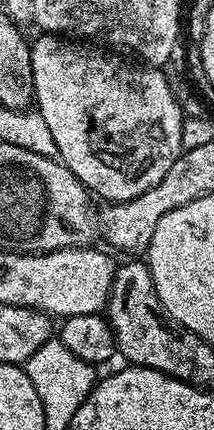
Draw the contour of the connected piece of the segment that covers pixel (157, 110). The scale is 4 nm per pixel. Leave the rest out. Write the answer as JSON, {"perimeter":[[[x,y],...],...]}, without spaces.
{"perimeter":[[[41,35],[31,46],[35,109],[55,138],[56,156],[90,194],[98,198],[105,197],[101,199],[109,203],[135,199],[143,195],[147,187],[155,187],[155,183],[159,183],[159,179],[167,175],[171,163],[175,163],[175,159],[183,151],[183,114],[171,93],[168,76],[160,68],[146,67],[132,60],[124,61],[121,57],[108,57],[104,53],[106,50],[96,44],[66,39],[61,35]]]}

